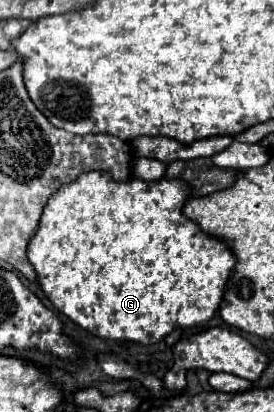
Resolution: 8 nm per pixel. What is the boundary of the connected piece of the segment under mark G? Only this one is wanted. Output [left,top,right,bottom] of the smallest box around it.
[26,173,236,345]

